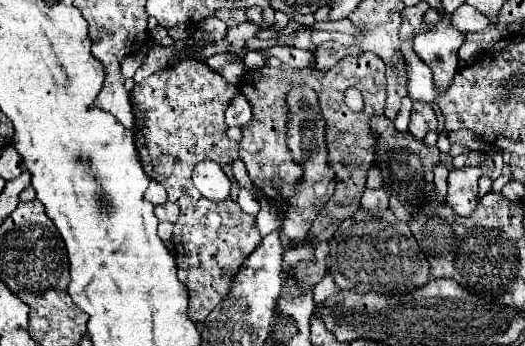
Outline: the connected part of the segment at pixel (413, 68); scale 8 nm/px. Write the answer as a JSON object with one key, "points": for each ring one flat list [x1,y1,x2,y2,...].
{"points":[[415,36,411,38,405,38,401,42,401,54,405,58,405,64,407,64,407,78,409,78,409,96,413,100,425,100,425,98,431,98,433,100,433,72,431,68,415,54,413,50,413,40]]}

